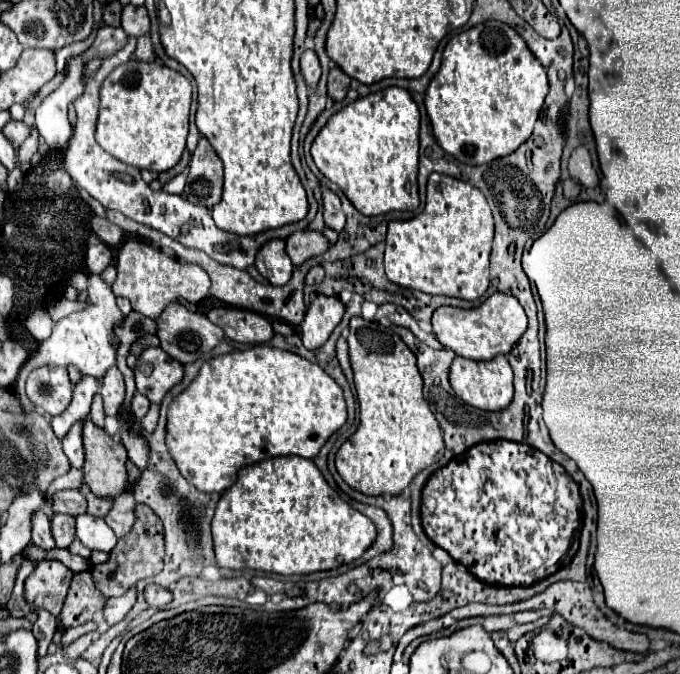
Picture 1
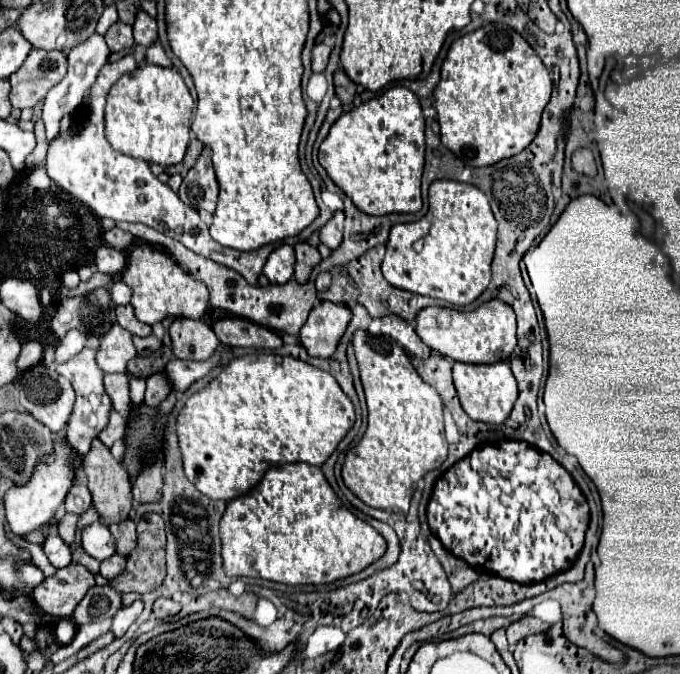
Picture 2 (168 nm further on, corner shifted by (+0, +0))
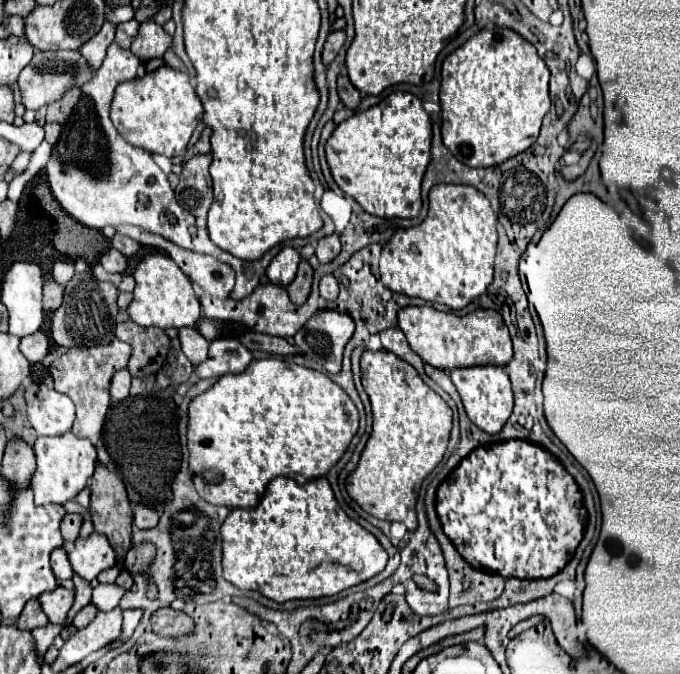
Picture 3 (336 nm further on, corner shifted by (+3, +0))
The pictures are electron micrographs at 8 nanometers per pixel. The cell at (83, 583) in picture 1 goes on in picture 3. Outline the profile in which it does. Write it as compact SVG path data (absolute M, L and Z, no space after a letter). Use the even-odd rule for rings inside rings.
M89 604L89 606L85 606L83 610L79 610L77 614L75 614L75 618L73 618L73 626L75 628L85 628L89 622L91 622L91 618L97 614L97 608L93 606L93 604Z

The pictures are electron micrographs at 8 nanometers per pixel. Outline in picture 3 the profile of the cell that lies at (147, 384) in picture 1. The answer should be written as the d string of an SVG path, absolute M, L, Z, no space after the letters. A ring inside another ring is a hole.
M217 338L209 346L209 358L195 368L199 378L239 374L251 364L251 352L237 338Z

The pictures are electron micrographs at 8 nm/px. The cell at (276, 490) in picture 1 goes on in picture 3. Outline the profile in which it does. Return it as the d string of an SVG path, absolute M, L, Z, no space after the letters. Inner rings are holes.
M275 478L255 508L235 508L221 526L223 578L241 590L257 590L279 604L289 600L311 600L335 596L357 586L387 566L387 552L377 538L351 520L337 504L327 478L299 486L291 478Z

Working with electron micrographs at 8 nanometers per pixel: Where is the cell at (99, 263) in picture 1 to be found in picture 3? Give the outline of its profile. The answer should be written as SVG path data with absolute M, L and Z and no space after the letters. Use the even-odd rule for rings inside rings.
M111 248L101 256L101 264L105 268L105 272L115 274L115 272L125 272L127 270L127 256L123 256L119 250Z

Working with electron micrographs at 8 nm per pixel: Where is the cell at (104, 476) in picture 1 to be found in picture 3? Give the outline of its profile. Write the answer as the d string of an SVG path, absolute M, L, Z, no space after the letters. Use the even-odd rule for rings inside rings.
M97 464L97 470L91 478L91 508L89 508L89 512L91 512L91 522L95 526L95 532L107 536L107 540L115 548L117 562L123 562L127 550L131 548L133 510L131 510L131 502L129 502L127 492L125 492L125 484L121 482L119 476L111 474L107 470L107 466L103 466L103 464Z

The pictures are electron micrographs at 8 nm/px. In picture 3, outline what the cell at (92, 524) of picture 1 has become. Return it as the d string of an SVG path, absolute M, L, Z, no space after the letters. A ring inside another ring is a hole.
M93 532L89 538L77 538L75 548L67 554L69 564L83 580L93 582L99 572L115 566L115 552L109 544L109 540L97 532Z

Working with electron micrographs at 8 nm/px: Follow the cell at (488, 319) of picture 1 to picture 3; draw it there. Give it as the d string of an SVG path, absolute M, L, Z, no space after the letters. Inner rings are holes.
M413 306L399 310L397 326L403 330L411 350L433 368L453 370L479 364L505 366L513 358L507 326L501 314L493 310L475 310L471 314L457 316L453 312L439 312L431 306Z

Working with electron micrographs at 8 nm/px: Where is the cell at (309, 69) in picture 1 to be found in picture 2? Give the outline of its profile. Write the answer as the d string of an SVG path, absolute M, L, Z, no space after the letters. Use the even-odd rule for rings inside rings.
M320 42L312 48L312 72L318 74L318 72L324 72L326 64L328 64L328 56L332 52L332 46Z

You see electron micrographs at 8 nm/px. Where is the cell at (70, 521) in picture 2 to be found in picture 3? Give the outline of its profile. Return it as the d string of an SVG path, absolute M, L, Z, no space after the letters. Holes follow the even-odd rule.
M67 514L61 522L61 534L65 538L65 542L75 542L79 536L83 524L83 516L81 514Z

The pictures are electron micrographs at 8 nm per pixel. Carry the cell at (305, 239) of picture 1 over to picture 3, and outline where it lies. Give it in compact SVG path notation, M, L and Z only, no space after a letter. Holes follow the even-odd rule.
M301 260L295 280L287 286L287 292L289 292L289 298L293 304L297 304L297 306L305 304L305 300L311 292L311 282L313 282L313 268L309 266L307 260Z

